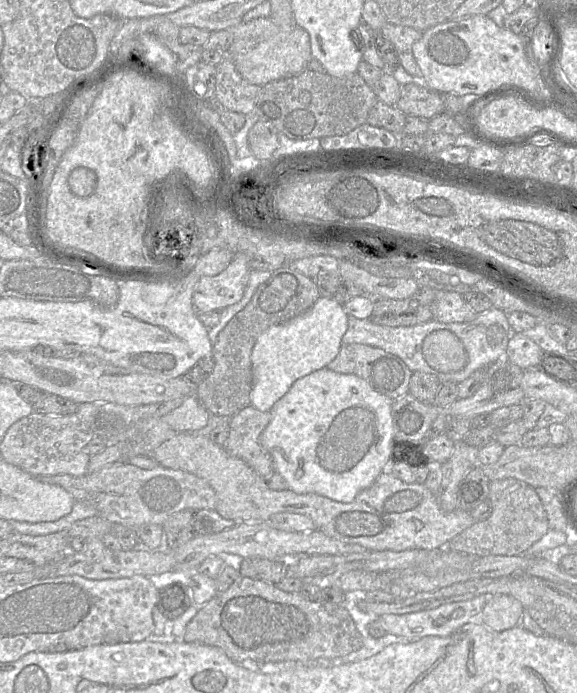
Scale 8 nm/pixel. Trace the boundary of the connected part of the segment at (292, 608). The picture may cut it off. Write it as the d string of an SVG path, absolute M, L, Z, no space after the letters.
M242 576L198 610L181 640L219 648L232 661L250 659L261 664L331 660L362 646L362 635L341 604L310 601L300 593L285 592L275 584Z

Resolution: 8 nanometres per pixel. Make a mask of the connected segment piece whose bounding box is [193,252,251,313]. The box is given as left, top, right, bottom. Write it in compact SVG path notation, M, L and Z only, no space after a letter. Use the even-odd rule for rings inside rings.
M243 252L234 253L226 269L215 276L203 276L195 286L193 304L198 313L222 310L241 300L251 269Z

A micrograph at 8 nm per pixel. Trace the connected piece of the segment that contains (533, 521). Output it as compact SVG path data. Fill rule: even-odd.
M515 478L490 482L489 500L492 513L489 518L475 522L447 544L452 551L471 556L505 555L524 553L550 529L547 515L536 489Z

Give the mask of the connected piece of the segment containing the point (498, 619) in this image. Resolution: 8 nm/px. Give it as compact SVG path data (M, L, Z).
M493 595L481 612L481 622L489 629L501 632L520 624L525 609L510 595Z

